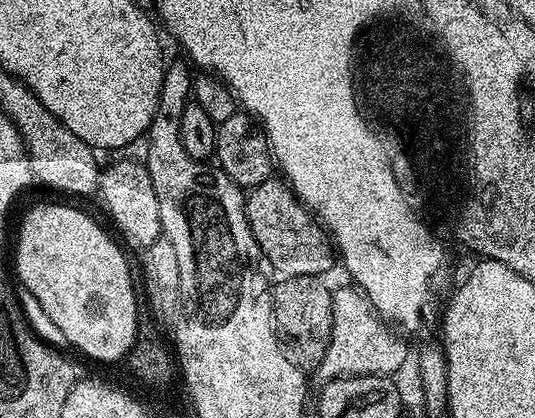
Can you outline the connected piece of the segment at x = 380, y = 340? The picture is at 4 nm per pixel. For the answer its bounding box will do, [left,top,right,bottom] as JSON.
[314,286,408,382]

